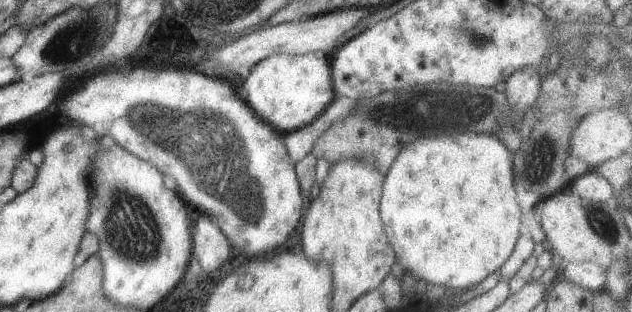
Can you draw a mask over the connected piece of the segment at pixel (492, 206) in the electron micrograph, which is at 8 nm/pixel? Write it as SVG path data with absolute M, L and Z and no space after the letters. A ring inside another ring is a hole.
M462 132L452 134L451 136L428 136L419 137L407 143L395 157L394 163L385 173L383 183L383 192L379 201L379 212L384 231L391 243L392 249L397 257L402 259L404 271L410 272L417 280L427 281L429 284L444 286L450 288L454 293L456 291L466 291L478 285L485 280L488 275L500 270L502 264L510 257L513 252L515 243L520 237L521 207L516 200L519 190L514 183L514 173L512 173L512 155L506 149L505 143L496 134L485 134L484 132Z

